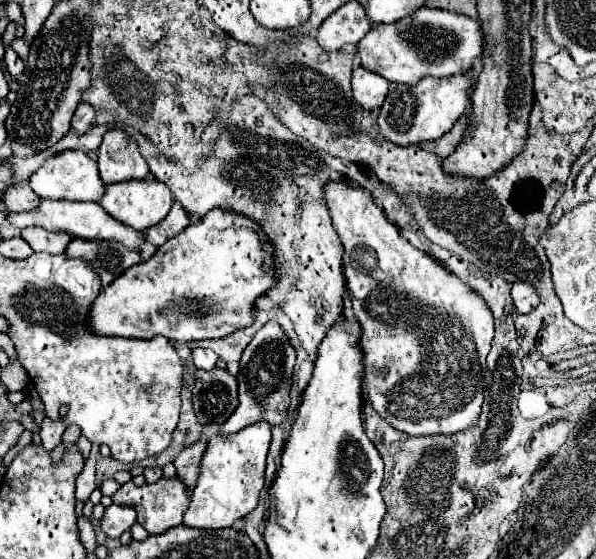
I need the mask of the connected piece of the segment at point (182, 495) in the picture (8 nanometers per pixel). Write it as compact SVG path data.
M173 477L173 479L159 479L157 483L153 485L141 485L137 487L133 481L125 483L119 487L119 491L111 497L115 505L127 505L127 507L133 507L137 511L137 517L139 517L139 523L151 533L151 535L159 535L159 533L165 533L167 529L171 527L177 527L183 523L183 515L189 507L189 497L187 497L187 491L185 491L185 485Z

